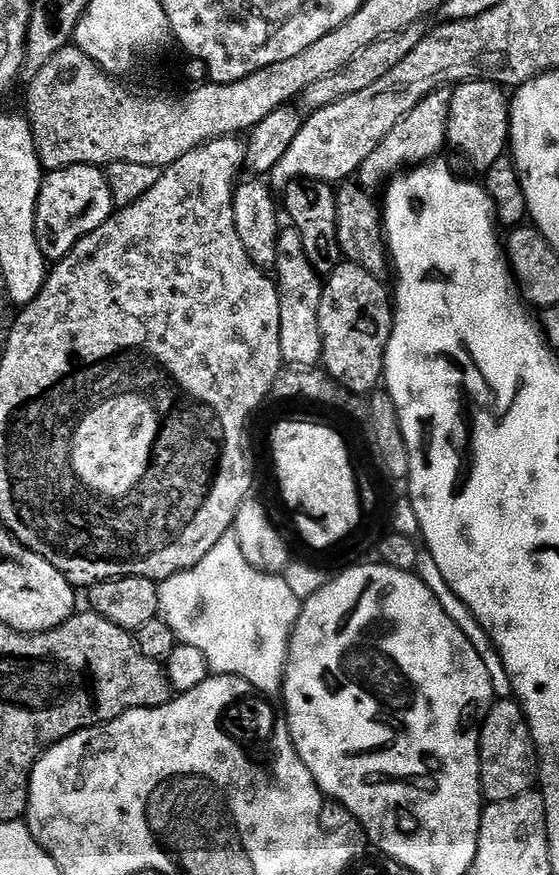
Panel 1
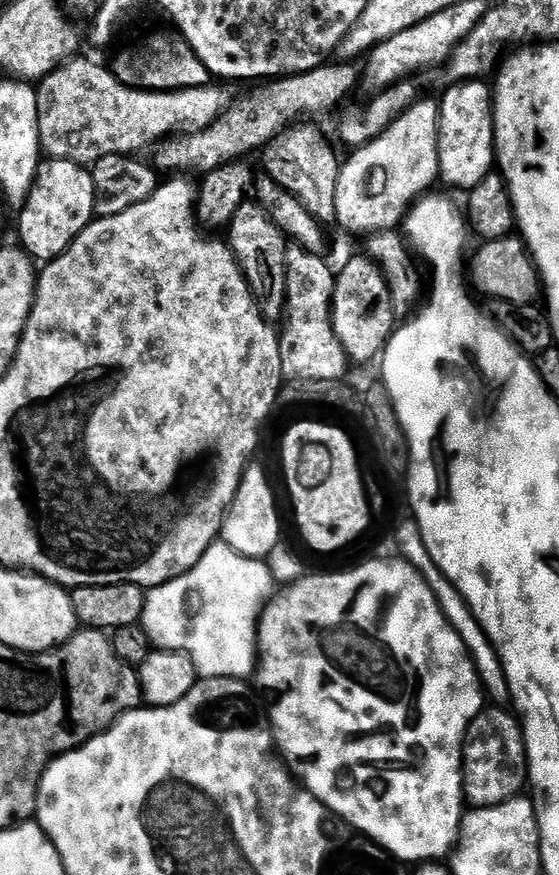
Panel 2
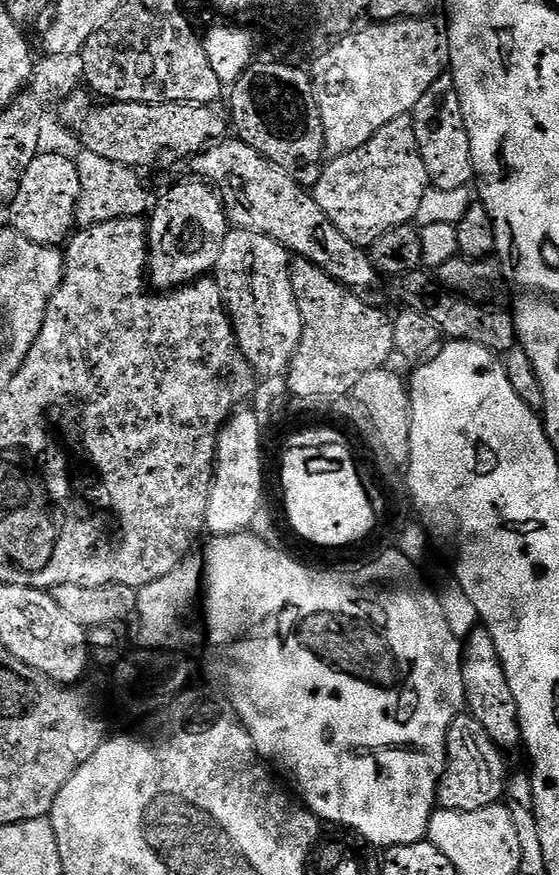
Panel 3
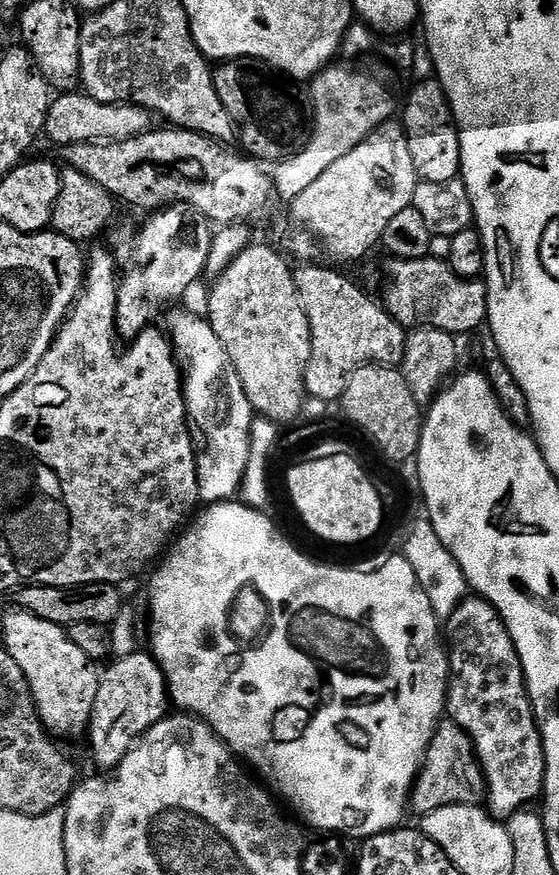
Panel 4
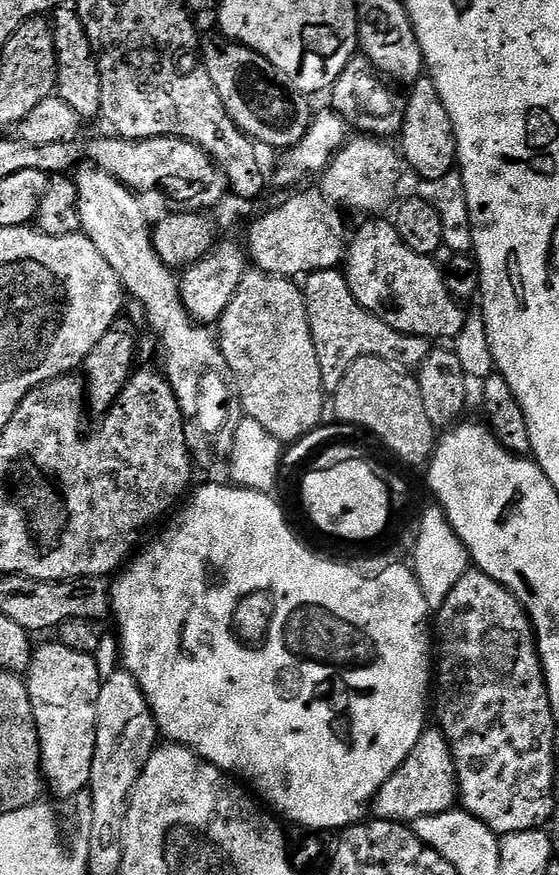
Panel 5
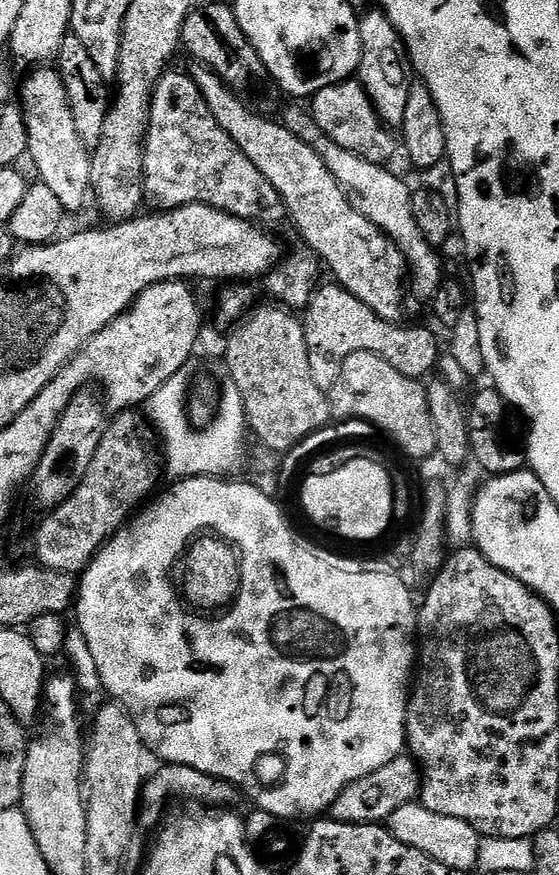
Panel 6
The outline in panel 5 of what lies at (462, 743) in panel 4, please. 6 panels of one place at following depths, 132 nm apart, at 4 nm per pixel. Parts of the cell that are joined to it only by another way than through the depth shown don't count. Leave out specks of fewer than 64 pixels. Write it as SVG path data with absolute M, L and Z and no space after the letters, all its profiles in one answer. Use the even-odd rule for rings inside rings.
M429 727L418 738L414 750L398 770L378 790L374 801L375 815L381 820L414 822L423 816L437 816L439 812L453 811L458 800L456 760L452 748L439 727Z

